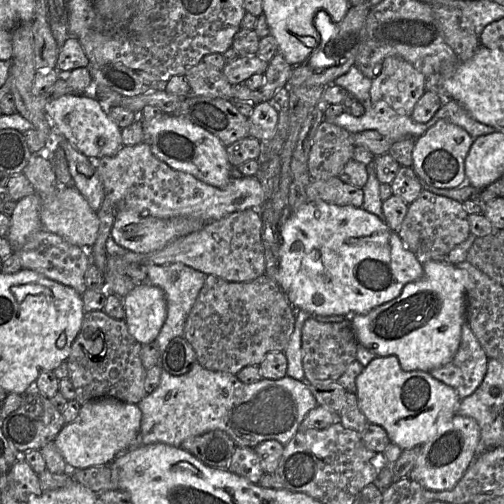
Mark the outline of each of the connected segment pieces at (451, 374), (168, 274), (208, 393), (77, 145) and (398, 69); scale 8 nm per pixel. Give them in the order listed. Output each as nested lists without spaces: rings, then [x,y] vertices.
[[[465,322],[461,330],[460,346],[446,365],[429,371],[436,380],[452,387],[462,400],[481,385],[487,372],[489,358]]]
[[[183,264],[146,265],[147,283],[163,290],[166,299],[167,315],[165,322],[156,338],[156,343],[163,343],[170,337],[180,337],[186,319],[199,295],[207,278],[207,274]]]
[[[195,363],[187,374],[181,376],[172,376],[162,370],[159,386],[147,394],[138,406],[142,412],[138,440],[142,445],[165,443],[180,447],[189,437],[221,430],[228,434],[237,446],[254,449],[267,440],[276,440],[286,445],[300,430],[308,412],[319,404],[304,381],[286,376],[278,380],[263,378],[254,383],[243,383],[236,375],[211,371]]]
[[[68,94],[60,96],[45,106],[45,115],[50,122],[50,130],[54,127],[76,150],[91,160],[113,156],[124,147],[121,137],[122,129],[107,115],[105,109],[93,95]]]
[[[397,56],[387,57],[377,76],[371,79],[371,97],[374,100],[383,100],[400,115],[410,116],[417,101],[426,91],[425,78],[409,62]]]

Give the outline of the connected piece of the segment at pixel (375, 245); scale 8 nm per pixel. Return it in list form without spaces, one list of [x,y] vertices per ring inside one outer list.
[[[308,201],[292,212],[280,229],[279,273],[276,283],[296,310],[312,316],[364,314],[397,298],[403,287],[423,276],[423,265],[405,248],[398,234],[362,207]]]

